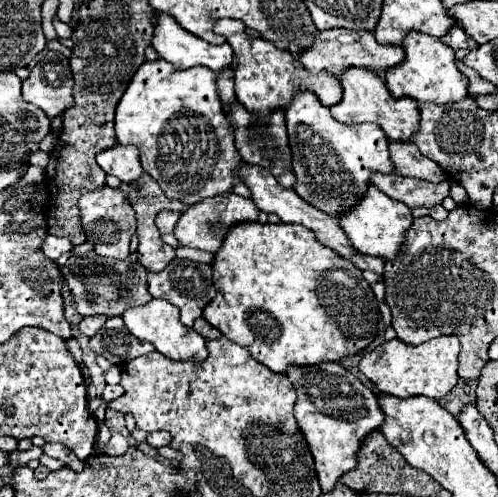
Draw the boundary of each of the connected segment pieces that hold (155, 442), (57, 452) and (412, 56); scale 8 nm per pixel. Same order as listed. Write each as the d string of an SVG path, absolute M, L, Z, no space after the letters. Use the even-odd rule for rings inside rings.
M152 431L152 433L148 433L146 443L152 447L164 447L170 443L170 435L166 431Z
M46 443L44 453L62 461L66 467L72 467L74 471L82 471L84 469L84 461L80 461L76 455L72 455L72 451L68 451L68 447L60 445L60 443Z
M408 31L402 43L404 61L398 67L390 67L384 71L386 85L394 97L412 97L418 101L434 101L434 103L450 103L460 101L468 95L468 79L456 67L454 49L444 45L438 37L424 35L418 31Z

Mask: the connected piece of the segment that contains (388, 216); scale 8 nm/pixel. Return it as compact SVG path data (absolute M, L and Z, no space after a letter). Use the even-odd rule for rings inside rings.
M370 185L366 193L358 199L358 203L352 205L348 211L332 217L340 223L340 227L360 253L376 255L382 259L392 259L392 255L400 253L400 241L404 241L404 231L412 225L412 213L408 205L390 199L376 185Z

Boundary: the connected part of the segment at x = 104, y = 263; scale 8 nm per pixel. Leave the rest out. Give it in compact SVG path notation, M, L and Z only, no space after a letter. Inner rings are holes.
M88 255L88 257L70 257L66 265L62 267L62 277L68 283L76 309L80 315L96 315L102 313L106 317L122 315L124 309L144 305L152 299L148 293L146 285L146 269L138 263L136 255L128 255L126 259L104 259L98 255Z

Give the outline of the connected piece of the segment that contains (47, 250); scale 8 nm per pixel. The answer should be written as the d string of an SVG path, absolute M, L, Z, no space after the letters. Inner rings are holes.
M46 235L42 245L40 245L40 251L52 261L56 261L62 253L66 253L70 249L72 249L72 243L68 239L60 239L60 237L54 237L54 235Z

